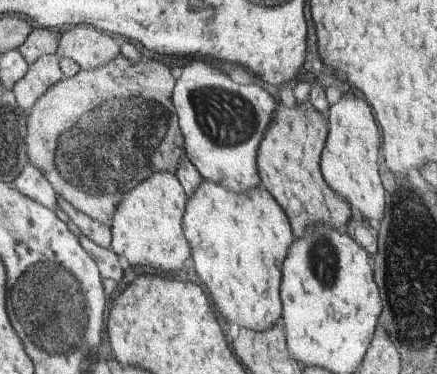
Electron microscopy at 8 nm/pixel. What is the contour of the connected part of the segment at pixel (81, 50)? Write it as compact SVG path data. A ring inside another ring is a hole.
M73 25L61 34L58 51L63 59L77 61L83 69L109 64L121 52L120 44L95 25Z

